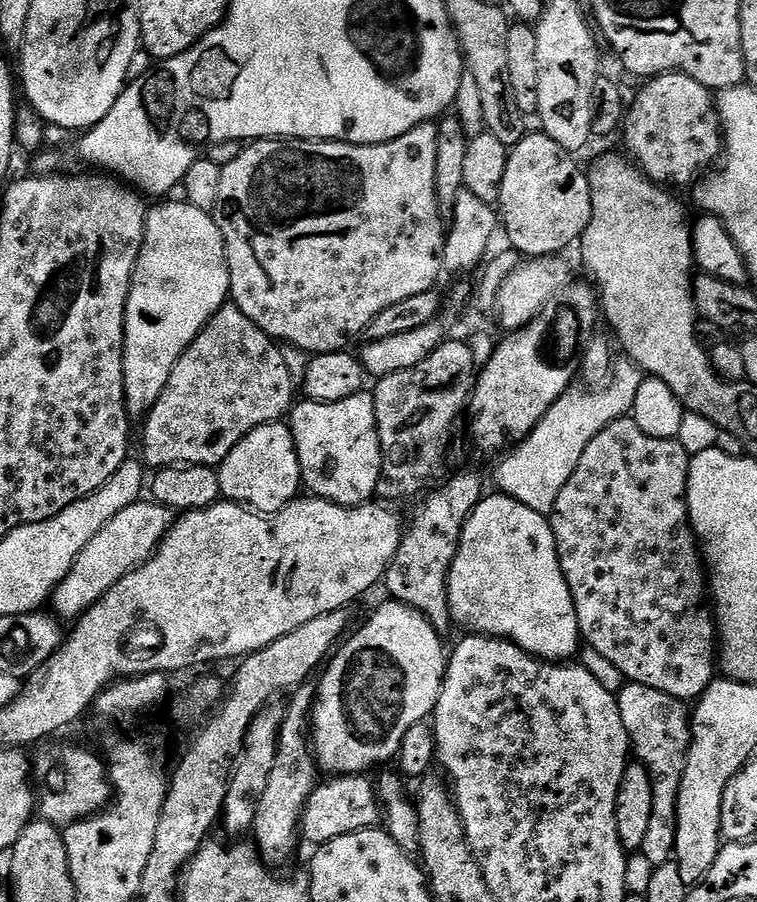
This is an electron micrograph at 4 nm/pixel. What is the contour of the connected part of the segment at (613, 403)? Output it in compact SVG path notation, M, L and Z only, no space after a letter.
M623 363L613 367L607 383L588 390L592 392L565 392L561 400L550 406L536 429L511 449L508 455L512 456L503 457L505 460L496 472L499 491L503 495L512 496L522 502L522 506L530 506L530 510L551 513L558 494L562 494L562 486L570 482L570 474L574 474L586 446L590 446L590 442L601 430L610 426L610 422L625 419L631 413L628 411L637 407L636 395L642 373L635 364Z

